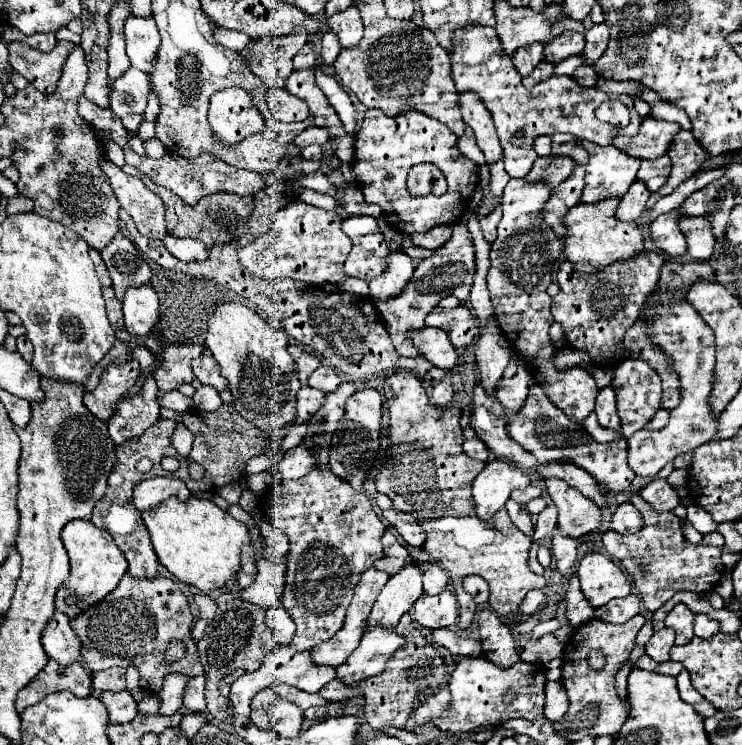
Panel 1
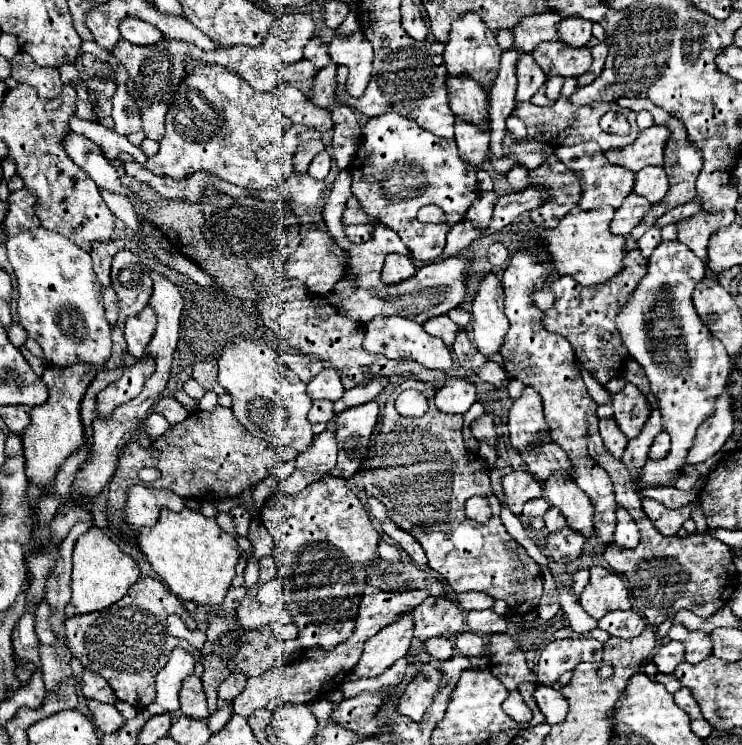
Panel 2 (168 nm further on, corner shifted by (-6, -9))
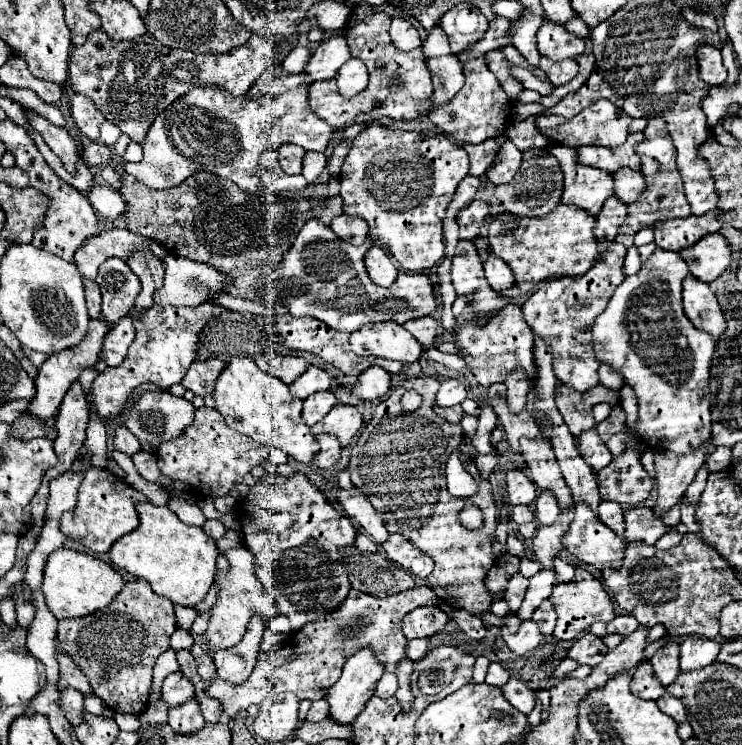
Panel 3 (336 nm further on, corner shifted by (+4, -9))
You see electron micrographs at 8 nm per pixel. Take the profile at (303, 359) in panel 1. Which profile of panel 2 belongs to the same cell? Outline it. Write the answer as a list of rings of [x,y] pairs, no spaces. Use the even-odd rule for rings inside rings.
[[[282,354],[280,364],[290,368],[302,382],[310,382],[324,368],[324,362],[304,354]]]

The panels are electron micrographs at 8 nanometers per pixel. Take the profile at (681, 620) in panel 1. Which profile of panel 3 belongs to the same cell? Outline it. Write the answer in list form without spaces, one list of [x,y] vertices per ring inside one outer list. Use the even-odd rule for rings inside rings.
[[[690,636],[680,642],[680,670],[682,672],[700,670],[700,668],[712,664],[716,656],[718,656],[716,640]]]

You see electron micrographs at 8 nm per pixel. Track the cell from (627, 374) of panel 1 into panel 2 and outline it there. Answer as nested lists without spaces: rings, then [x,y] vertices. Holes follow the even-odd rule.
[[[626,384],[624,390],[614,394],[612,406],[618,428],[626,434],[626,438],[636,438],[650,414],[650,406],[644,394],[636,386]]]

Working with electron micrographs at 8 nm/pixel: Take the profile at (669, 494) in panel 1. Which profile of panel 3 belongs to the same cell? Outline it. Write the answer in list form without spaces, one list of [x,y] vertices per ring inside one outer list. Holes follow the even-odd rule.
[[[646,506],[628,508],[624,512],[624,518],[626,518],[624,538],[628,542],[630,540],[642,540],[646,544],[654,544],[668,530],[666,524],[660,518],[656,518],[654,510],[646,508]]]

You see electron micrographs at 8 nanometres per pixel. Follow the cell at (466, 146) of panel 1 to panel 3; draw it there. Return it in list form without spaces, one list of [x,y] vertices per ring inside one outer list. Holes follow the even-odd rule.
[[[474,58],[464,64],[466,84],[464,88],[444,106],[432,106],[430,110],[430,122],[434,122],[450,140],[456,144],[468,142],[468,144],[480,144],[494,136],[494,130],[498,126],[508,124],[512,116],[512,104],[506,98],[504,90],[500,88],[498,80],[494,78],[494,72],[488,68],[486,58]]]

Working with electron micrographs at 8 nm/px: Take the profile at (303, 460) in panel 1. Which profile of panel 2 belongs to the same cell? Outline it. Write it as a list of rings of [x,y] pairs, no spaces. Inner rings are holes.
[[[324,430],[322,434],[316,436],[314,446],[310,446],[310,450],[298,454],[296,468],[310,470],[310,472],[316,472],[316,470],[330,472],[336,466],[336,456],[338,456],[336,436],[332,430]]]

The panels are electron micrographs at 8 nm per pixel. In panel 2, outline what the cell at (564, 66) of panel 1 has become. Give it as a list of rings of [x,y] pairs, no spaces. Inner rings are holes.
[[[548,78],[546,90],[544,90],[546,98],[550,98],[552,102],[556,102],[556,98],[560,98],[560,88],[562,88],[562,84],[564,84],[562,78]]]

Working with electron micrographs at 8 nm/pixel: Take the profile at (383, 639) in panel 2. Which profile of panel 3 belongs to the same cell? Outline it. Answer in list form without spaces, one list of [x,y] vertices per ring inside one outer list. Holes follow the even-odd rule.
[[[370,646],[358,648],[344,664],[342,676],[330,686],[326,698],[330,704],[330,718],[338,722],[354,722],[358,710],[374,694],[378,678],[384,674],[384,664]]]

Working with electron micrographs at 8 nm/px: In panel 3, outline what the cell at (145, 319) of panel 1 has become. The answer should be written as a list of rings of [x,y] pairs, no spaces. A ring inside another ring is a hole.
[[[128,314],[106,334],[102,346],[102,360],[106,360],[108,366],[118,366],[126,358],[128,346],[132,344],[134,336],[136,336],[134,316]]]

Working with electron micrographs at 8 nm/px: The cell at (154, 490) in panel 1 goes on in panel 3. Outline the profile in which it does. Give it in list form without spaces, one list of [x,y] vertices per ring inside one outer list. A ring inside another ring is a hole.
[[[90,468],[86,472],[86,478],[82,480],[82,490],[78,490],[78,506],[74,512],[64,514],[60,522],[60,530],[68,534],[68,538],[74,538],[82,542],[88,550],[100,554],[108,552],[110,546],[122,536],[138,528],[140,518],[136,512],[138,502],[146,502],[148,498],[134,490],[130,484],[126,484],[120,478],[114,478],[104,468]]]

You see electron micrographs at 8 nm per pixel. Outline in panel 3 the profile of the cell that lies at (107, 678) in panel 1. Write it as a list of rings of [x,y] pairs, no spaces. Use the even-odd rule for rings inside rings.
[[[58,654],[58,664],[60,664],[60,690],[74,688],[80,690],[82,694],[92,694],[86,674],[82,674],[82,670],[66,654]]]

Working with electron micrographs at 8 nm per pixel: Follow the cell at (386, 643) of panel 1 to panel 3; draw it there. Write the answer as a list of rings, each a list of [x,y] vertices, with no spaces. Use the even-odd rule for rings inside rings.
[[[386,672],[380,680],[378,680],[378,686],[376,686],[376,696],[378,698],[390,698],[394,696],[394,692],[398,690],[398,682],[396,682],[396,674],[394,672]]]

